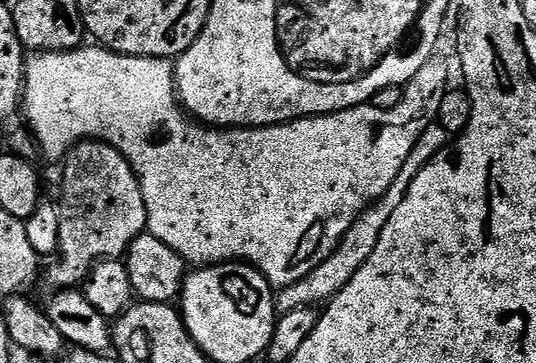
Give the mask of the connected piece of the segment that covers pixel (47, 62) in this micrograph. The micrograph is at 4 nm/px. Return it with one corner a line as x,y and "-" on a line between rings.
81,46
69,52
38,52
27,57
24,66
24,98
22,115
32,130
32,135
41,153
45,152
56,162
63,161
72,151
75,144
82,140
102,140
114,146
130,162
138,182
142,186
142,198
146,198
146,214
148,215
147,235
158,238
158,242
166,242
170,250
174,250
185,262
192,266
210,264
226,264
229,262
247,262
257,268
268,279
273,289
294,286
306,274
310,274
330,254
334,254
340,246
340,239
350,230
353,224
375,200
382,198
386,190
398,178
398,170
410,158
410,150
414,150
414,142
422,138
422,130
436,123
436,115
442,106
442,96
449,91
448,64
439,58
433,58
414,74
410,83
403,85
402,102
393,108
377,108
371,103
361,104
358,108
348,108
345,112
331,112
328,116
308,116
304,120
293,120
291,124
276,124
273,128
230,128
221,130
197,122
184,110
180,98
176,94
176,73
171,59
163,56
127,56
121,52
112,52
103,46
88,48

